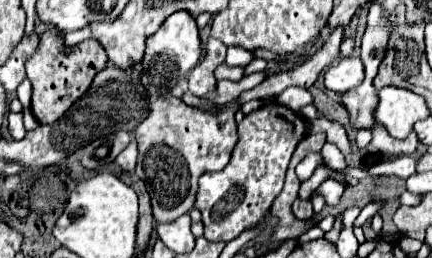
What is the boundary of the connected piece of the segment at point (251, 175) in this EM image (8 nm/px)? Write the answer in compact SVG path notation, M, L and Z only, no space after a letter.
M267 103L239 123L239 143L229 165L219 173L203 173L195 207L203 213L207 241L233 241L243 231L263 223L275 197L281 193L285 171L297 143L309 133L309 121L279 103Z

